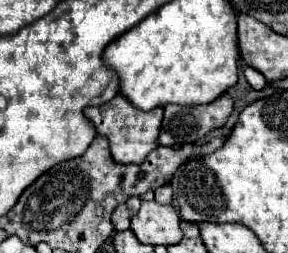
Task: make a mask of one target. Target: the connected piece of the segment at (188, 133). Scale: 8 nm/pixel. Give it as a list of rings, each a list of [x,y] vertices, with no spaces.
[[[227,95],[207,105],[167,105],[157,141],[159,145],[195,143],[211,129],[225,125],[231,109],[233,101]]]

